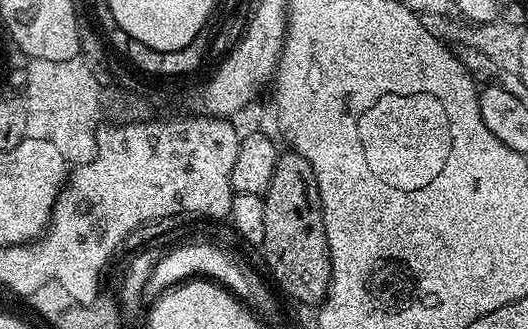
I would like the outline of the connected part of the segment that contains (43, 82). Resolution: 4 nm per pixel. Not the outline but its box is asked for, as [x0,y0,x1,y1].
[23,60,101,165]

